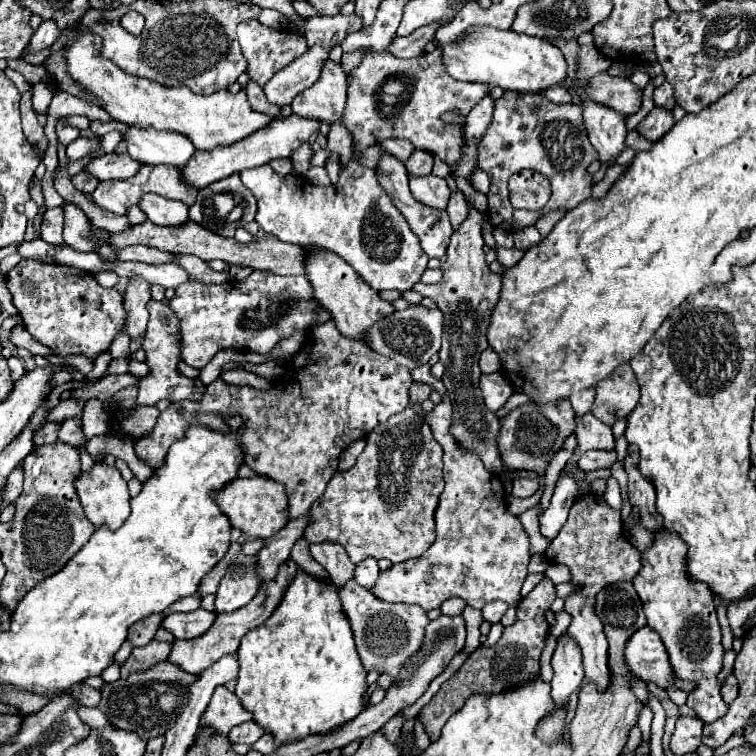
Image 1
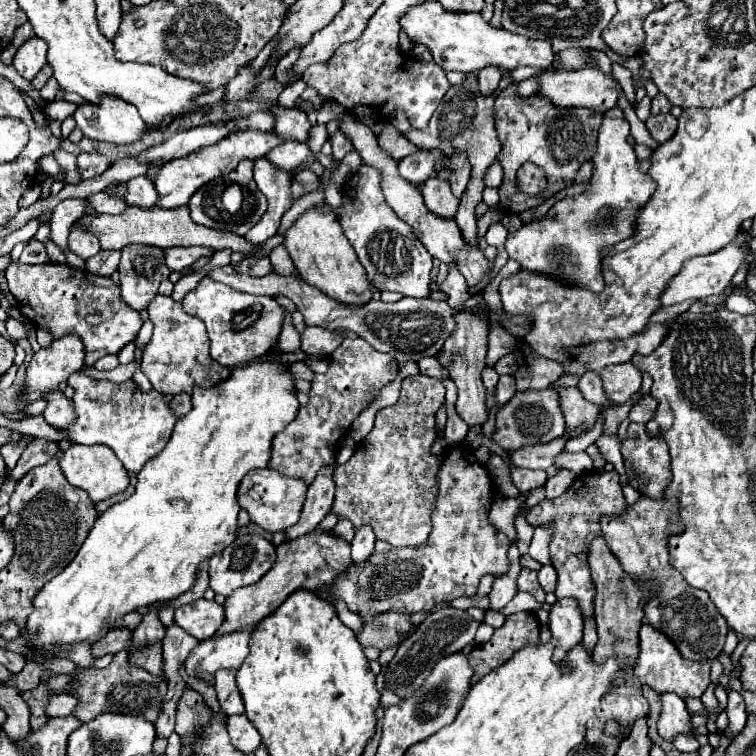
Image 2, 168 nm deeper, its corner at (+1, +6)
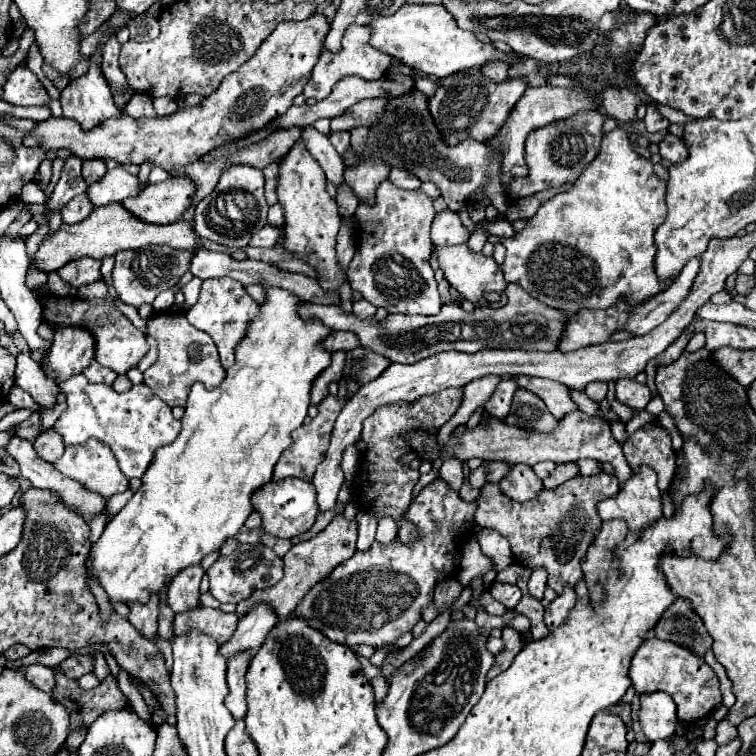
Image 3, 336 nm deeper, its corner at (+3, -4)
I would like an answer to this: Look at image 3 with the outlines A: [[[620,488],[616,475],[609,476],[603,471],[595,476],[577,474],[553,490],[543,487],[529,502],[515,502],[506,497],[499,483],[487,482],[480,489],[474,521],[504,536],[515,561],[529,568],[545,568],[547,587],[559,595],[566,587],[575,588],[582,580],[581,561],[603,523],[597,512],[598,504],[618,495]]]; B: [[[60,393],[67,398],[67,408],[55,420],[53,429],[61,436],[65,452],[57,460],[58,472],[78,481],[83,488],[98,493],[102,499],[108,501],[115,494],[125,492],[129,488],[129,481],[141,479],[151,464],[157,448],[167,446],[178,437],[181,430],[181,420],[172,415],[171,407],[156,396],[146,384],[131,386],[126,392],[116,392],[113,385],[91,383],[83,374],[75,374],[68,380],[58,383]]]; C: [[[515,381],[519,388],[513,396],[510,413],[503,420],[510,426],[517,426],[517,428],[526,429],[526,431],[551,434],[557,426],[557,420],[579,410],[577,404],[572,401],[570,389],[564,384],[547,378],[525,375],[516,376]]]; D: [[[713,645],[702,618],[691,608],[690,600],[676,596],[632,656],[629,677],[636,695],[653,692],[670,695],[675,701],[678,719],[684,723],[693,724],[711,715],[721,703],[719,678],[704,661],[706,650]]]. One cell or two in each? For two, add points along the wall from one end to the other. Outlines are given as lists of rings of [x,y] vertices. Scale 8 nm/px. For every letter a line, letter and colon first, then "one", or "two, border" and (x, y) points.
A: one
B: two, border (65, 447), (84, 444), (91, 438), (102, 441), (111, 450), (119, 470), (128, 481)
C: two, border (519, 387), (524, 387), (537, 395), (556, 420)
D: two, border (651, 632), (655, 637), (673, 641), (703, 659)

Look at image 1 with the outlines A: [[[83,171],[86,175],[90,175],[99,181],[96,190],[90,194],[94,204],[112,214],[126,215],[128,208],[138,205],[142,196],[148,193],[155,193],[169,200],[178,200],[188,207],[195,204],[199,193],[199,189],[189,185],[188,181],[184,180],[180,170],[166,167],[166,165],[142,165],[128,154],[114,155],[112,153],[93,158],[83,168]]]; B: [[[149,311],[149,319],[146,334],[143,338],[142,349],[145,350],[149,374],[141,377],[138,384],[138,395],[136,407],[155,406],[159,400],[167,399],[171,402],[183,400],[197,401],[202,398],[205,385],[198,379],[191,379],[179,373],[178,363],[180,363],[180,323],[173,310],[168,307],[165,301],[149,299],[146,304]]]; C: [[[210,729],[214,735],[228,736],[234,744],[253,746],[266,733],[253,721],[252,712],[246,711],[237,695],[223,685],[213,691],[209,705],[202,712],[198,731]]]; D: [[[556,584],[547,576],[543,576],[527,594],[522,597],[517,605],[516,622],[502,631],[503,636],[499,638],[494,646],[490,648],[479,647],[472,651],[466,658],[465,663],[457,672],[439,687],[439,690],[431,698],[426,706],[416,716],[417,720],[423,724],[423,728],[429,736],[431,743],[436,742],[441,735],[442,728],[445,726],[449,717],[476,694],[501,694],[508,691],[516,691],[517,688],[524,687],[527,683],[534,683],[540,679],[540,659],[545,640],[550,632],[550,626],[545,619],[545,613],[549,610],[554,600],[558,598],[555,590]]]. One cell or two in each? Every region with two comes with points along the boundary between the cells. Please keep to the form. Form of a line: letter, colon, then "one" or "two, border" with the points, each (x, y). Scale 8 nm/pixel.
A: two, border (142, 165), (127, 178), (99, 181)
B: one
C: two, border (252, 719), (238, 723), (228, 732), (228, 735)
D: one

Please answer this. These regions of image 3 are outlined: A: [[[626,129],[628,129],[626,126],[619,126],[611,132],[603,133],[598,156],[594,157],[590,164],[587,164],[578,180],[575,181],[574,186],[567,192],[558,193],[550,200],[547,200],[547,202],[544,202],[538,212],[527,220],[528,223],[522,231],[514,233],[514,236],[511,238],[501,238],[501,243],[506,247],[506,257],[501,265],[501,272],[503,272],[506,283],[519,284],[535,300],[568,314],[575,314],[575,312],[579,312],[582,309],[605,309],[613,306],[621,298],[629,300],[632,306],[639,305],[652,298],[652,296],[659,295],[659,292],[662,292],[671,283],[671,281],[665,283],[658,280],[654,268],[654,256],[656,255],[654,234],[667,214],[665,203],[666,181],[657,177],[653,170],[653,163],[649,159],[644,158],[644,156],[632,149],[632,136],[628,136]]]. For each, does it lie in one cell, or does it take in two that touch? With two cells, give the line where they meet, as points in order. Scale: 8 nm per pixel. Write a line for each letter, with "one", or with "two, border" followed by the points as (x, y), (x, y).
A: one

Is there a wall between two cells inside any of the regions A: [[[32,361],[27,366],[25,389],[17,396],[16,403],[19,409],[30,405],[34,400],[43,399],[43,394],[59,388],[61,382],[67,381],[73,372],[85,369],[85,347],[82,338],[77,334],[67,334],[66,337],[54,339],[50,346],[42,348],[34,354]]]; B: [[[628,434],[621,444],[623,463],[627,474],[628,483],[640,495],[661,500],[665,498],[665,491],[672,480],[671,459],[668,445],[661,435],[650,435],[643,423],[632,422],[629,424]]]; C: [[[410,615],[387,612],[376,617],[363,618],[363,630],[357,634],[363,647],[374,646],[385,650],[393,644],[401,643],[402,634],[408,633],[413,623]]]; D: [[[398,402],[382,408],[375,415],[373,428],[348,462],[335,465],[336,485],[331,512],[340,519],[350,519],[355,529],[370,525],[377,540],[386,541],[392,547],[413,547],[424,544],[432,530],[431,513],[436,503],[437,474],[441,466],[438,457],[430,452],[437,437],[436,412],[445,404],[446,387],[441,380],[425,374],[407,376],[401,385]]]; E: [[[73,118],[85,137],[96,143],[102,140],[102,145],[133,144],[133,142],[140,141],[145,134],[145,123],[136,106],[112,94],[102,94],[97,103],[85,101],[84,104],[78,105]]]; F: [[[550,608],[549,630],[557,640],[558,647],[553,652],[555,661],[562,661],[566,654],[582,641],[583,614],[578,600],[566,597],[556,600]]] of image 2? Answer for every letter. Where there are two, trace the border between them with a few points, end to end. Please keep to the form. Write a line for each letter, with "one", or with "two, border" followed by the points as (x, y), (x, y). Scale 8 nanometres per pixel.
A: one
B: one
C: one
D: one
E: one
F: one

